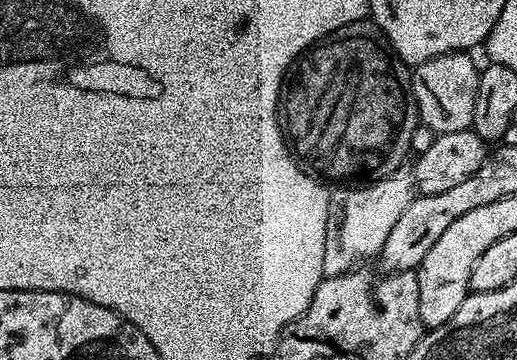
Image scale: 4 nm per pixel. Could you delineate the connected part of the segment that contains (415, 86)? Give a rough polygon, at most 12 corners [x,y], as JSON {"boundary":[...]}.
{"boundary":[[468,52],[415,65],[418,120],[471,129],[481,69]]}

